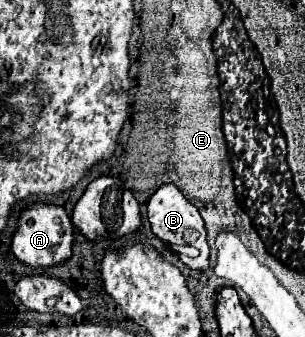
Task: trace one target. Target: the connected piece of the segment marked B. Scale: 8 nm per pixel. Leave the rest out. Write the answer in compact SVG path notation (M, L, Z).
M165 184L165 188L157 190L149 204L147 204L147 218L151 224L151 232L171 250L179 256L179 260L197 272L209 270L209 244L207 244L207 232L203 226L203 218L197 212L197 208L179 192L177 186Z

